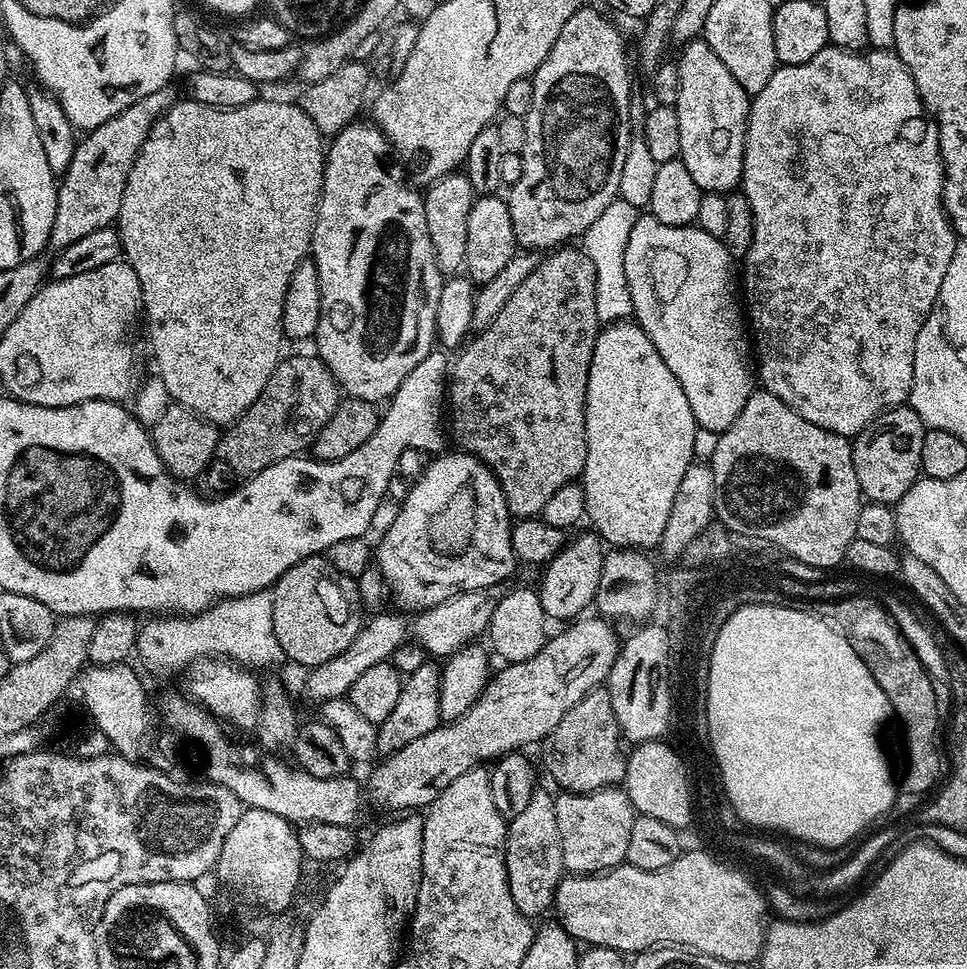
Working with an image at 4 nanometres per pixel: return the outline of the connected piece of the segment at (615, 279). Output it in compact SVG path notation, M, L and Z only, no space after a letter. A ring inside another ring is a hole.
M617 198L610 202L610 206L606 206L606 210L602 210L602 214L598 214L594 226L585 230L582 237L582 251L594 264L594 306L598 306L598 318L604 326L617 320L627 320L632 316L630 286L626 286L626 242L630 242L630 230L634 230L637 218L638 208Z

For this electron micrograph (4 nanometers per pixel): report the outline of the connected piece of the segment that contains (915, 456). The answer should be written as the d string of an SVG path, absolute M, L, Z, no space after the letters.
M911 406L889 408L871 420L852 440L854 474L858 474L861 493L873 504L895 506L902 494L920 479L922 473L922 442L926 429L922 418Z

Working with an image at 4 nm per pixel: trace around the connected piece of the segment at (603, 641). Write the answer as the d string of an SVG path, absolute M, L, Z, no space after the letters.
M588 614L583 618L577 618L564 628L556 637L545 639L544 648L534 654L534 658L526 658L521 664L503 665L500 673L493 675L488 684L482 690L478 702L462 714L462 718L442 722L430 734L422 734L422 738L414 738L406 746L402 746L394 754L383 757L380 765L372 772L368 784L366 780L366 792L372 795L372 800L380 808L408 808L404 810L424 810L433 804L466 770L483 765L483 760L495 762L508 752L519 752L527 749L527 744L539 745L562 722L562 717L586 694L590 694L596 688L601 687L607 681L610 670L616 661L616 655L620 652L621 637L616 637L616 632L611 628L613 625L607 619L596 614Z

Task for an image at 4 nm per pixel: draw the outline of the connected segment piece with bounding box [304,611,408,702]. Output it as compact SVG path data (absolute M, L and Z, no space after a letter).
M383 612L376 614L381 614L381 616L374 617L369 624L367 621L361 627L354 642L350 642L350 646L346 646L346 650L342 650L342 654L338 654L338 658L330 658L330 662L322 662L305 675L308 677L304 680L304 692L310 699L323 702L339 696L347 697L354 682L358 682L358 678L362 678L362 674L366 674L366 670L370 670L370 666L378 666L391 661L394 653L399 648L405 647L407 640L404 639L408 636L407 622L392 612Z

